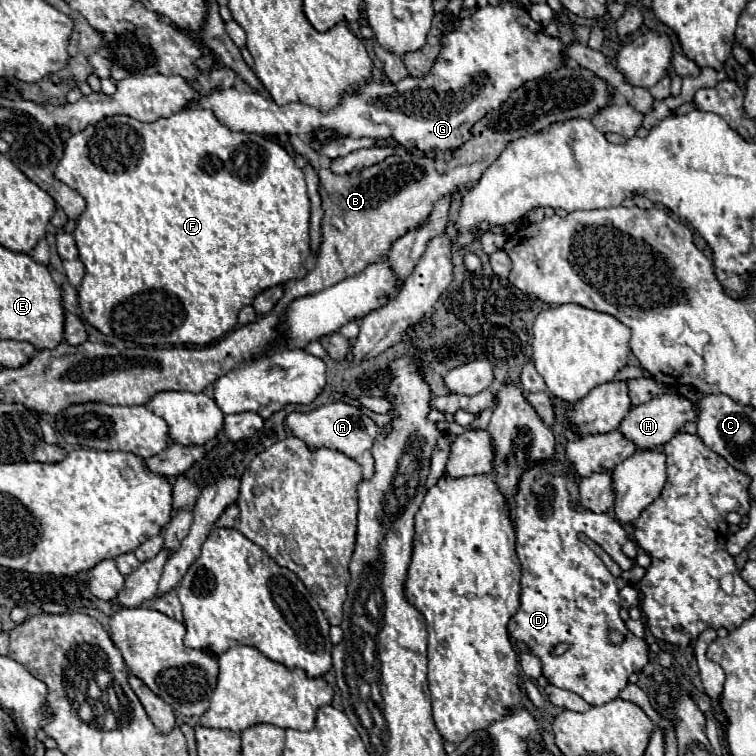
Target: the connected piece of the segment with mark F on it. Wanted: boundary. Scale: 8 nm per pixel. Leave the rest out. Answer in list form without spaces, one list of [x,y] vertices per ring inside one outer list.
[[[184,109],[168,119],[158,119],[154,123],[140,123],[132,117],[126,117],[126,115],[114,115],[114,117],[106,117],[102,121],[98,121],[96,125],[90,125],[88,129],[80,131],[80,133],[74,133],[68,141],[66,141],[66,149],[64,149],[64,157],[62,161],[58,163],[56,167],[56,177],[66,183],[70,189],[78,191],[84,201],[86,201],[86,209],[84,213],[78,217],[78,225],[74,229],[74,239],[76,239],[76,247],[78,247],[78,259],[84,263],[86,267],[86,275],[84,275],[84,281],[80,285],[80,291],[78,291],[78,303],[80,303],[80,309],[82,309],[82,315],[98,329],[102,331],[104,335],[114,335],[122,341],[132,341],[136,345],[198,345],[198,347],[204,347],[204,345],[210,345],[212,341],[218,341],[220,337],[224,337],[234,325],[236,325],[236,319],[238,319],[238,311],[246,305],[252,305],[254,297],[258,293],[262,293],[264,289],[270,289],[270,287],[276,287],[276,285],[286,285],[288,281],[292,279],[302,279],[304,277],[304,265],[306,261],[310,263],[312,257],[310,257],[310,235],[308,235],[308,221],[310,221],[310,201],[308,201],[308,195],[306,195],[306,183],[304,183],[304,173],[300,167],[296,167],[294,159],[286,153],[286,149],[282,149],[278,143],[272,143],[268,141],[266,137],[262,135],[254,135],[254,133],[234,133],[230,131],[226,125],[222,125],[214,113],[210,109]]]

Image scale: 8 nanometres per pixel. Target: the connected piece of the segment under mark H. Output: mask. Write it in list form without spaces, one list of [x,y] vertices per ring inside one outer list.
[[[666,393],[666,395],[654,397],[652,401],[644,403],[644,405],[632,407],[630,413],[624,417],[624,421],[620,423],[618,431],[624,437],[628,437],[628,441],[632,441],[640,451],[648,451],[648,449],[660,447],[666,441],[670,441],[674,437],[674,433],[684,427],[686,421],[696,421],[696,411],[694,411],[692,401],[690,399],[684,399],[680,395]]]

